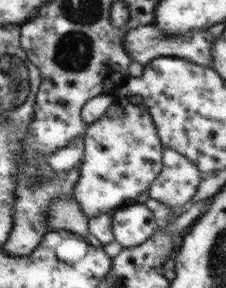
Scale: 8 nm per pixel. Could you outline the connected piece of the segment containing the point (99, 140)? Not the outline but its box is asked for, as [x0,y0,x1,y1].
[75,97,163,218]

